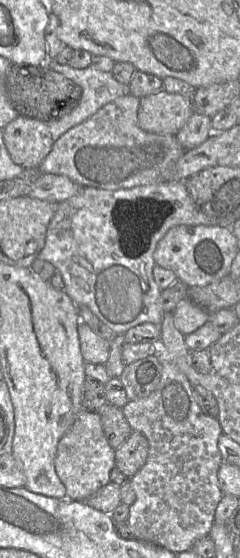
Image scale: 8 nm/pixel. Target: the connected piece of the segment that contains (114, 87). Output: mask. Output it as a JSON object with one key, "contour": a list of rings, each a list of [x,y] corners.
{"contour":[[[46,58],[43,63],[73,80],[82,88],[80,101],[70,113],[58,120],[46,122],[53,141],[70,128],[90,118],[105,104],[128,92],[128,85],[116,80],[112,72],[99,70],[92,64],[78,69],[69,64],[60,64],[56,59],[51,58]]]}

